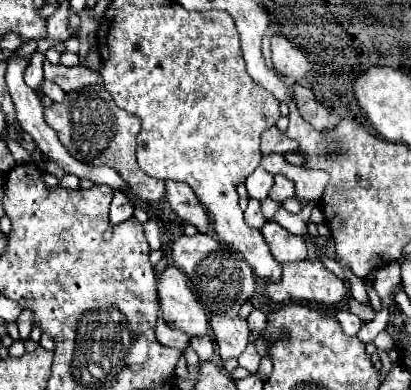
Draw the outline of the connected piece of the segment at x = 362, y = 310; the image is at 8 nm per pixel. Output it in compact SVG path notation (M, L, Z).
M351 296L348 298L348 302L349 311L360 317L362 322L370 322L374 319L376 314L369 305L362 304Z

